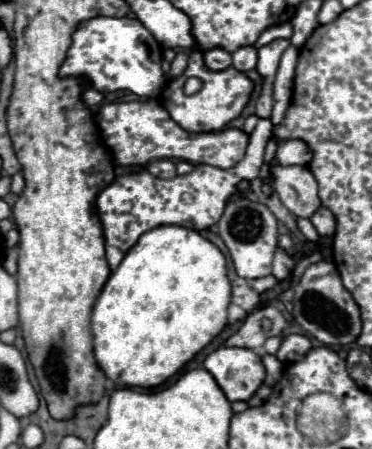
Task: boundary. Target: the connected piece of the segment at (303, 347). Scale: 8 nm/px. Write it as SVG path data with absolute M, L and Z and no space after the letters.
M286 335L282 339L282 345L280 345L276 357L282 363L294 363L294 361L300 361L310 351L310 347L312 347L312 343L306 335Z

